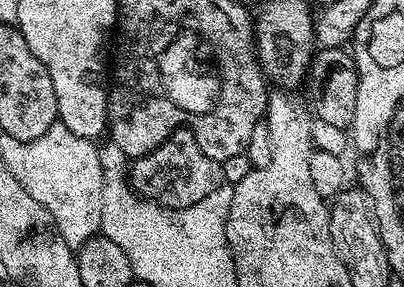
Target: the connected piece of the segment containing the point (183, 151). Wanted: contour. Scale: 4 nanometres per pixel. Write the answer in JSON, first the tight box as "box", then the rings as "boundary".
{"box":[129,127,224,209],"boundary":[[[179,127],[157,149],[134,160],[129,167],[129,182],[138,195],[160,203],[162,207],[181,209],[197,205],[213,189],[224,186],[223,164],[206,153],[201,153],[195,135],[188,127]]]}

